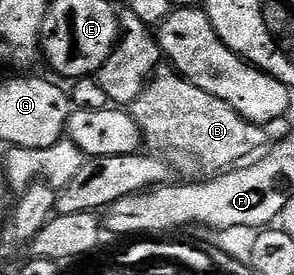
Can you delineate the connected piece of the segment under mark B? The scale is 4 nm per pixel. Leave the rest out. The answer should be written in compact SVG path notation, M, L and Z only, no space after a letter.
M172 67L158 68L149 78L145 89L133 100L131 114L141 129L144 144L154 154L186 157L197 175L224 173L267 145L266 130L262 126L243 119L235 107L227 107L227 103L215 99L215 95L207 95L203 87L195 87L195 83Z

